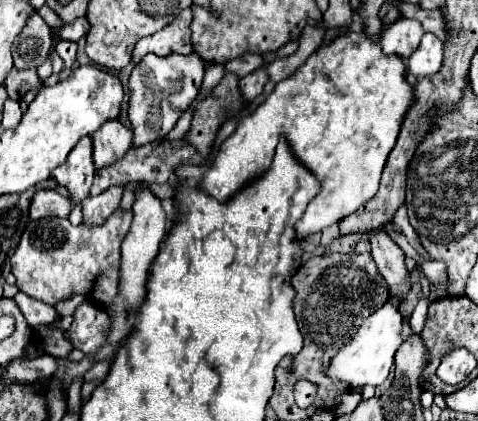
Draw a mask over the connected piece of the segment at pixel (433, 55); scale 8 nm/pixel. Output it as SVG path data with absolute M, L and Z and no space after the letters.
M425 32L419 48L409 56L407 66L411 74L423 78L439 72L441 60L443 60L443 42L435 34Z

